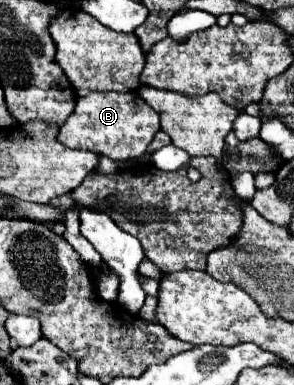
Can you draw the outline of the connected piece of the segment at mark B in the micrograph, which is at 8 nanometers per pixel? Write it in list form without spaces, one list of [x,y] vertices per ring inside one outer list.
[[[90,92],[76,100],[74,114],[58,130],[58,142],[76,150],[90,150],[112,160],[128,160],[144,154],[154,134],[160,130],[160,116],[132,92]]]

